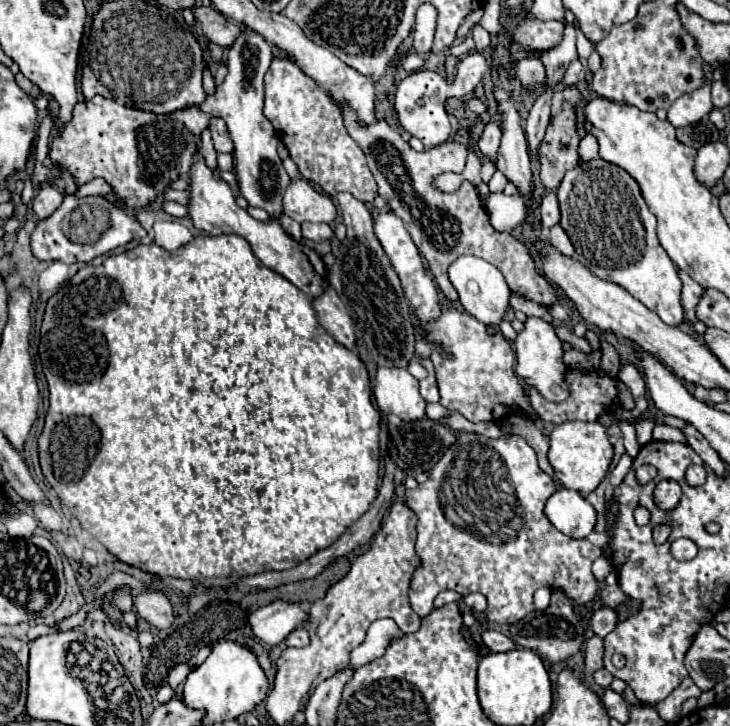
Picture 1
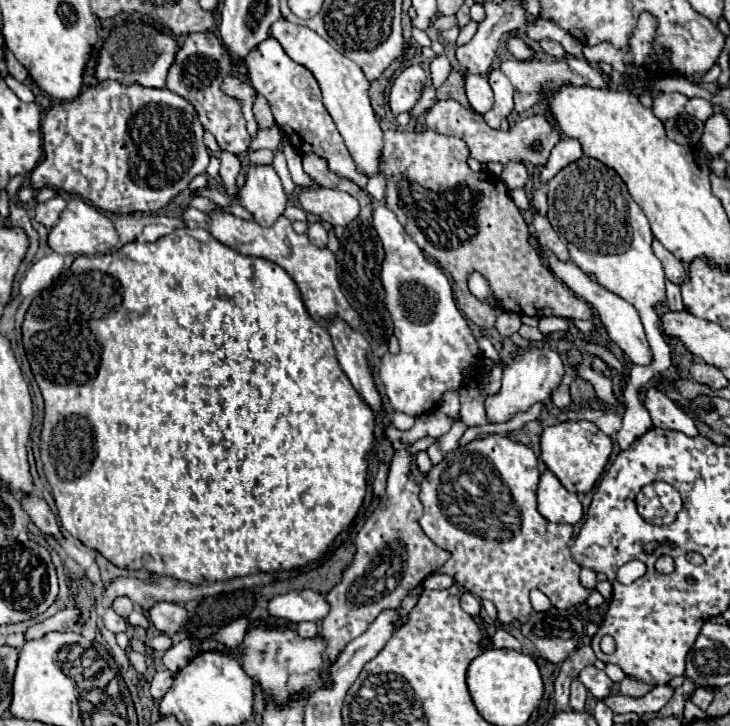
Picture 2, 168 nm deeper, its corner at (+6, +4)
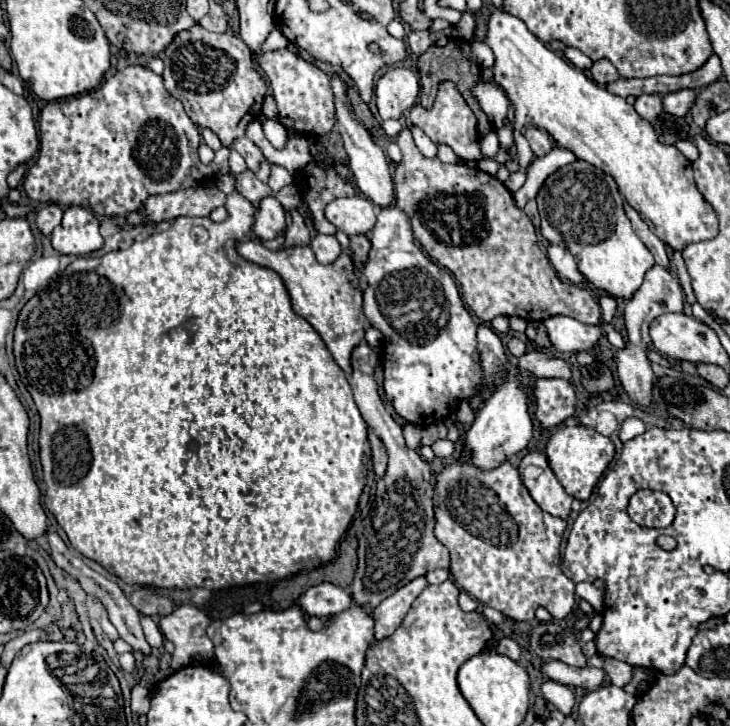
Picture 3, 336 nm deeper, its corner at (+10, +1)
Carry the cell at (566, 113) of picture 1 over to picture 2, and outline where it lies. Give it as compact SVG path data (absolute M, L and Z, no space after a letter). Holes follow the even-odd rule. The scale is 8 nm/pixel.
M436 100L430 110L426 112L426 120L424 120L428 130L434 130L438 134L450 134L450 136L458 136L466 142L466 146L470 148L470 156L482 164L488 162L510 162L510 160L518 160L518 162L532 162L534 166L542 166L548 160L550 150L558 144L560 134L556 130L556 126L552 126L546 116L528 116L524 120L520 120L518 124L514 124L512 128L504 130L492 130L484 118L476 112L470 112L468 108L464 108L460 102L456 100Z

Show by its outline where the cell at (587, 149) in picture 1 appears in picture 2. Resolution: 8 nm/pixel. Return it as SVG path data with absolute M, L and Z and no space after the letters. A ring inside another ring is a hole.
M562 138L550 152L548 162L540 168L540 182L546 184L550 178L554 178L564 166L576 162L578 158L582 158L582 148L576 140L572 138Z

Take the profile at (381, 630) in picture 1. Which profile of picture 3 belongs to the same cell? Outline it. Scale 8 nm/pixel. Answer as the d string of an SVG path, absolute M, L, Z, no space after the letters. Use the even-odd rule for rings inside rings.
M472 461L450 463L436 475L434 485L434 535L448 547L452 563L450 573L470 597L498 609L510 621L532 621L534 611L544 607L554 621L564 619L574 607L574 581L562 573L560 567L560 541L566 521L544 513L524 487L518 467L510 461L494 469L480 469Z

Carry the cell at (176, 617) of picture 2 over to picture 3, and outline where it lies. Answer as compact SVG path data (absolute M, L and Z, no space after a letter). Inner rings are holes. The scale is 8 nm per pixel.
M180 605L170 615L158 619L158 627L166 639L176 647L172 655L172 669L182 669L194 655L200 659L214 659L214 643L206 637L210 619L194 605Z

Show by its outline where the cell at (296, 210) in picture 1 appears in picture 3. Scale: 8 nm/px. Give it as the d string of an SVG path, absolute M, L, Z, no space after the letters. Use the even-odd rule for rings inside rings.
M338 197L326 205L326 219L346 235L368 233L376 223L376 213L366 197Z

